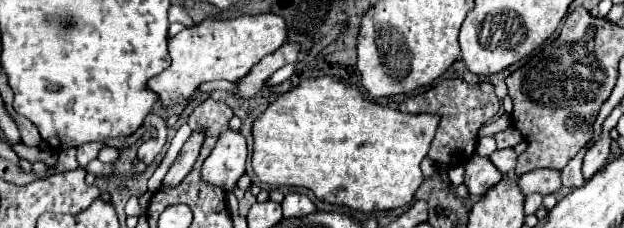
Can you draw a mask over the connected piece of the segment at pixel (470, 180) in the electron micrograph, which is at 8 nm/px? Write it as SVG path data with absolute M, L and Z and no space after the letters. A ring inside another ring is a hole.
M473 155L467 163L465 163L465 187L471 195L481 197L491 185L501 181L501 173L495 169L495 165L481 155Z

